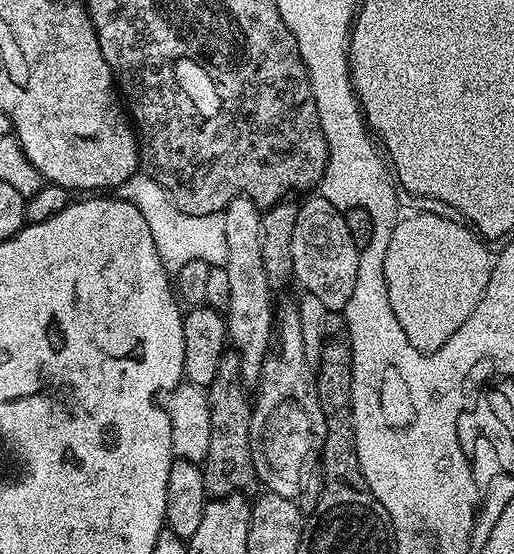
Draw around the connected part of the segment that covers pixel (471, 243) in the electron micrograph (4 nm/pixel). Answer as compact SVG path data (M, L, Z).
M434 213L403 216L387 236L383 261L387 297L401 331L424 354L441 348L465 323L491 275L492 257L483 240L463 222L452 219Z

